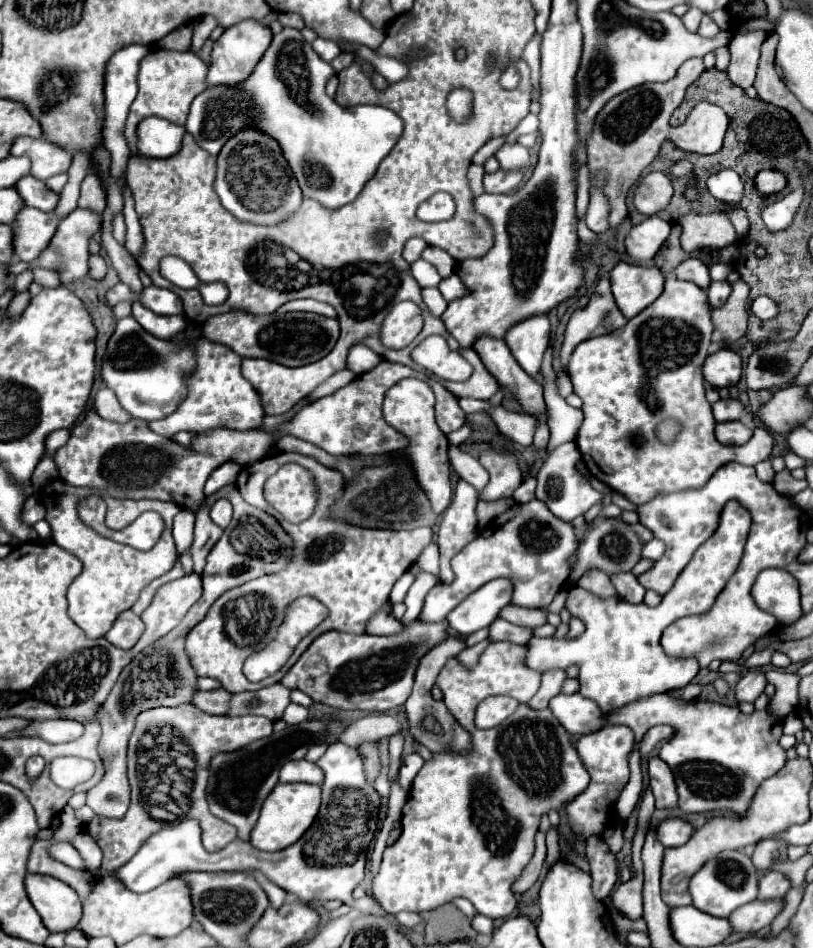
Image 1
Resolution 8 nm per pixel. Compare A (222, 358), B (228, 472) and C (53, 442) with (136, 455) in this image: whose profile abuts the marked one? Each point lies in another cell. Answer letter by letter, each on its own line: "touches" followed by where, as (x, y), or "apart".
A: touches (227, 430)
B: touches (215, 469)
C: touches (65, 443)

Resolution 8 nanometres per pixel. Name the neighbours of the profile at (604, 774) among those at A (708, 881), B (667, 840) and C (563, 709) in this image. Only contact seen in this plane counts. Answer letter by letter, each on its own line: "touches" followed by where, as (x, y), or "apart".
A: apart
B: apart
C: touches (593, 731)

